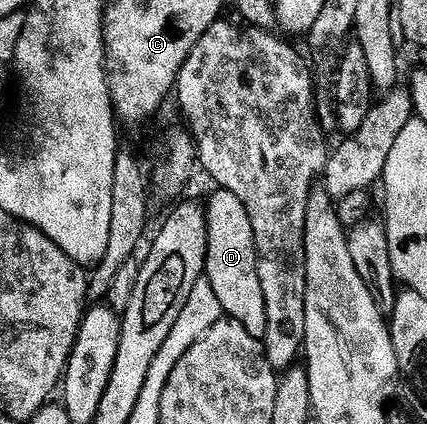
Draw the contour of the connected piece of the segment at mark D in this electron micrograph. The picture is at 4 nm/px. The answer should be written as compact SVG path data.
M214 187L209 201L204 201L205 225L207 226L207 254L205 255L204 276L211 282L211 290L215 290L215 298L219 298L222 313L229 316L247 334L261 338L265 335L267 326L267 310L263 310L263 290L259 287L259 274L257 273L257 251L251 234L251 218L247 218L247 210L243 210L243 202L231 194L231 190Z

